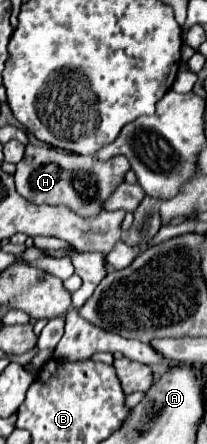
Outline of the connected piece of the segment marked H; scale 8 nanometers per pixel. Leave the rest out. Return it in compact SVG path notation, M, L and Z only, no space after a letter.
M26 145L26 155L16 167L16 191L30 203L66 205L82 217L92 217L102 211L102 203L110 197L116 185L124 181L124 173L130 169L130 163L122 155L100 161L96 157L82 157L56 149L36 149L34 145Z

